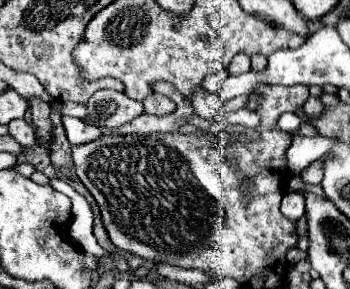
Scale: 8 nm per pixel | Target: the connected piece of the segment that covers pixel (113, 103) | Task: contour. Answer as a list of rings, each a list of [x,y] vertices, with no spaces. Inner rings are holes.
[[[98,90],[88,102],[88,118],[98,128],[120,128],[144,112],[142,104],[116,90]]]

